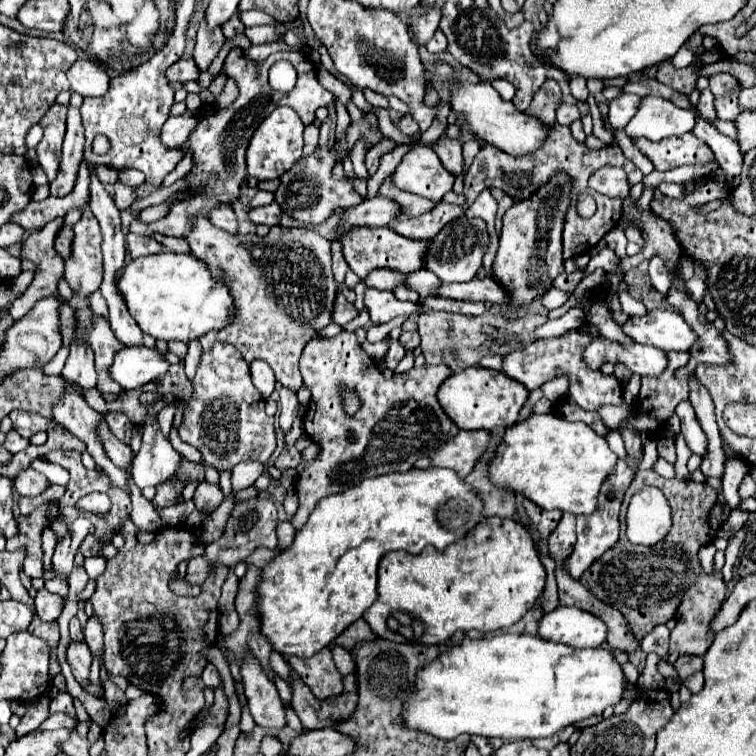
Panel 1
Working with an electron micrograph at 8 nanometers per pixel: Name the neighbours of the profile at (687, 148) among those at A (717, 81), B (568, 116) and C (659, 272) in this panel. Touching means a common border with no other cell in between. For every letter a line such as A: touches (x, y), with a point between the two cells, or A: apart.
A: apart
B: apart
C: apart

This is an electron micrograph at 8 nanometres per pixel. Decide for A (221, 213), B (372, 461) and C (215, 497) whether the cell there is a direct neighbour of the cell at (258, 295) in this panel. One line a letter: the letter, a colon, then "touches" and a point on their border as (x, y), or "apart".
A: touches (220, 227)
B: touches (299, 361)
C: apart

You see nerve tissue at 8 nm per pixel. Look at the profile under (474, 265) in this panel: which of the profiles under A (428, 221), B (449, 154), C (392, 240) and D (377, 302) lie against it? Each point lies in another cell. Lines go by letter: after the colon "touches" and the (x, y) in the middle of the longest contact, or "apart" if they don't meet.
A: touches (446, 225)
B: apart
C: touches (425, 253)
D: apart

